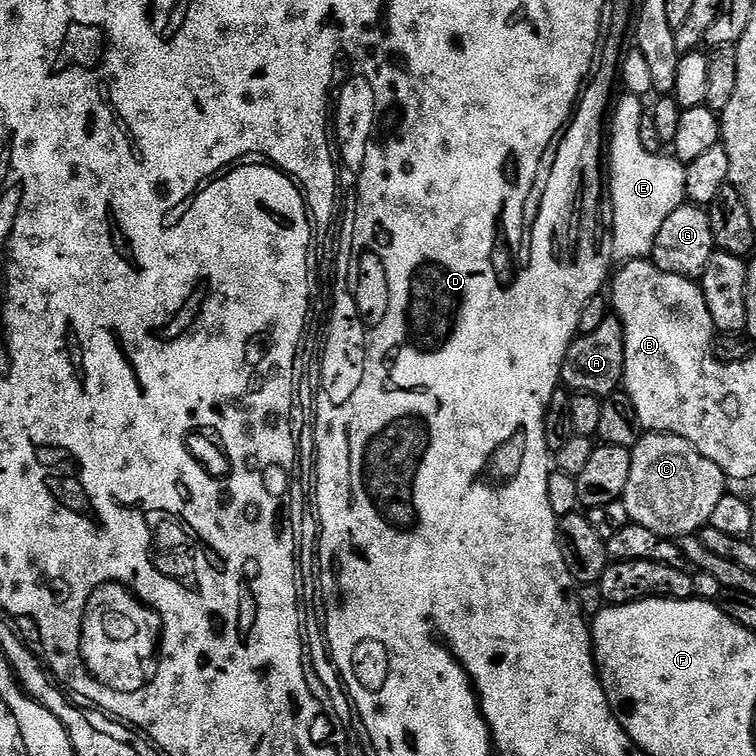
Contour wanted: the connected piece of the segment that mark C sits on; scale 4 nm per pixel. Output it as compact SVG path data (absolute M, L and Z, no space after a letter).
M649 432L641 435L632 449L630 482L622 497L631 523L646 526L654 534L679 538L699 533L708 524L718 498L726 495L726 477L710 458L698 454L690 442L671 432Z

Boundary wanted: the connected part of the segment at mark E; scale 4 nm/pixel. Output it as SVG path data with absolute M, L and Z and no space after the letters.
M623 93L621 97L615 101L608 124L608 181L612 202L611 254L613 263L616 264L647 259L651 255L658 230L677 206L686 200L686 166L674 156L668 158L666 154L650 154L639 139L639 127L642 126L642 118L646 114L645 101L632 93Z

